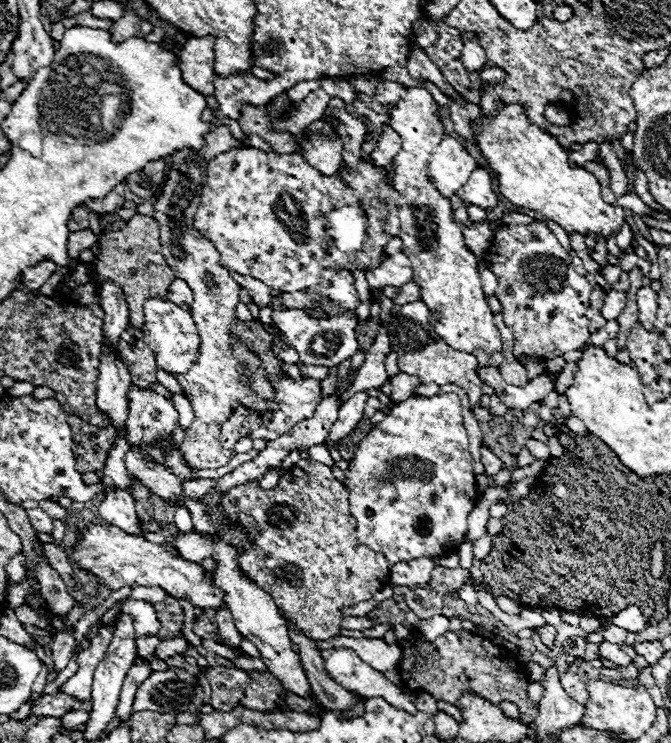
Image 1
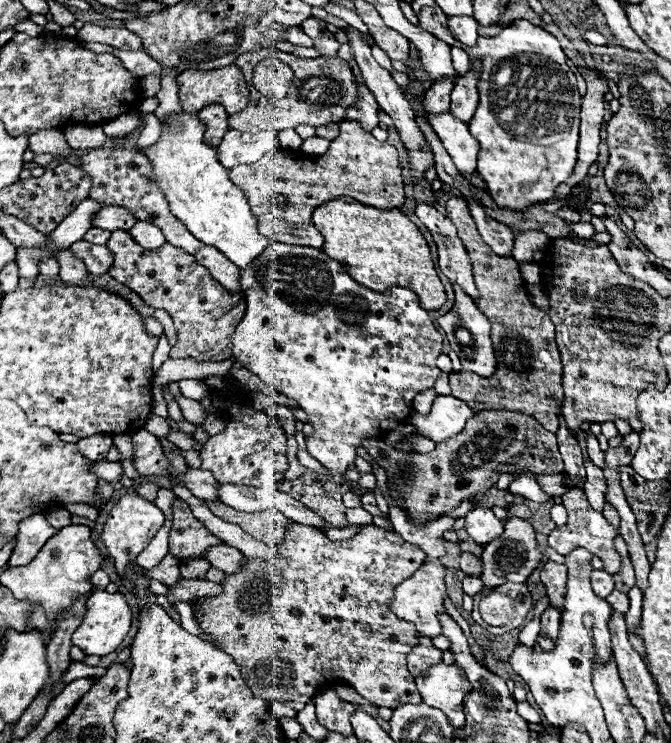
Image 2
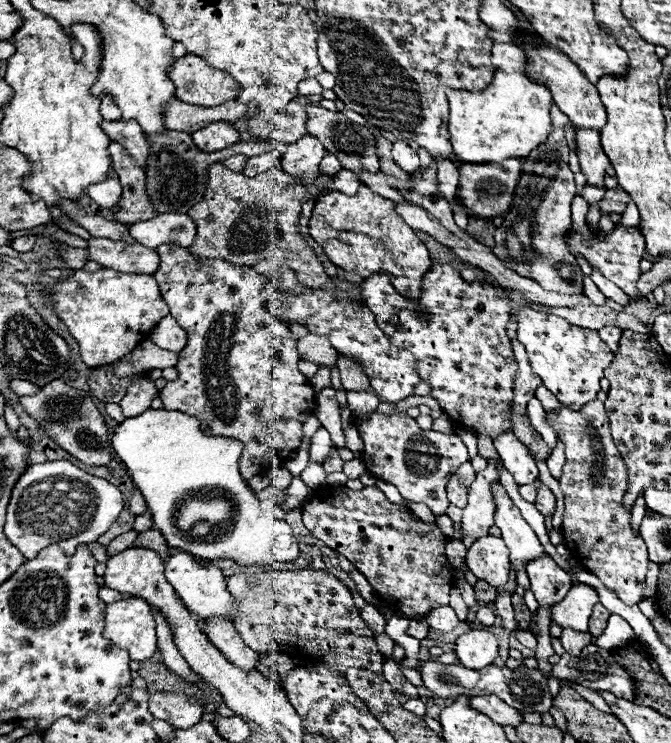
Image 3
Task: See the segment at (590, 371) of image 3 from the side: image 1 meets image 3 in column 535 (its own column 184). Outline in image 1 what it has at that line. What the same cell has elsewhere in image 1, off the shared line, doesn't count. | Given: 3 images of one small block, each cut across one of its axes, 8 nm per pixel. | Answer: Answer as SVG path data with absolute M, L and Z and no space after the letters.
M150 298L144 302L144 342L154 350L156 354L156 364L162 366L166 372L178 372L184 374L192 366L192 362L198 356L198 346L200 346L200 336L196 330L196 324L190 316L188 310L182 310L170 300L160 300L160 298Z

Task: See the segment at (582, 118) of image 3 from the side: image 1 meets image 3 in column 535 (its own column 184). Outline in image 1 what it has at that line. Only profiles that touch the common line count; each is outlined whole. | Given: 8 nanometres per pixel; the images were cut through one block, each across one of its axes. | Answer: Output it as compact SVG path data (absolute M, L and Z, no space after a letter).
M202 36L202 38L190 38L182 52L180 52L180 70L184 82L192 86L194 90L200 90L202 94L210 96L214 94L214 38Z

